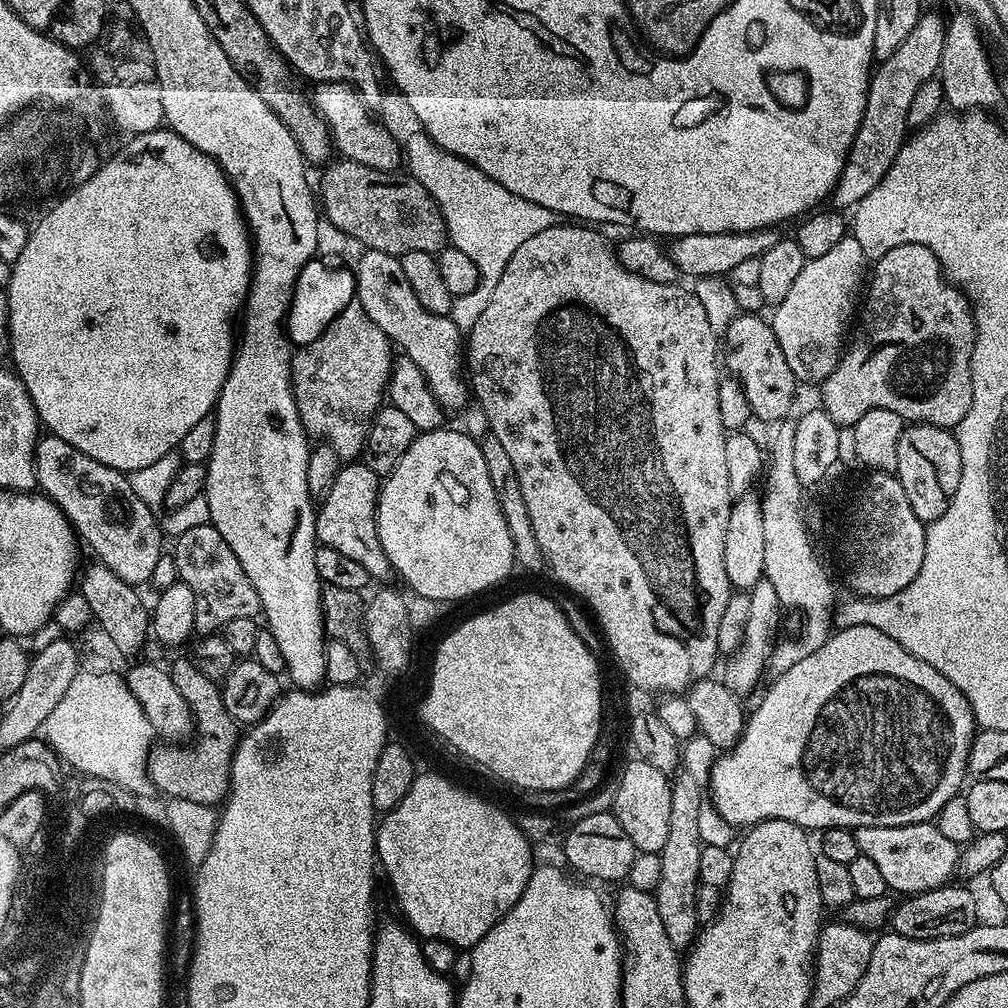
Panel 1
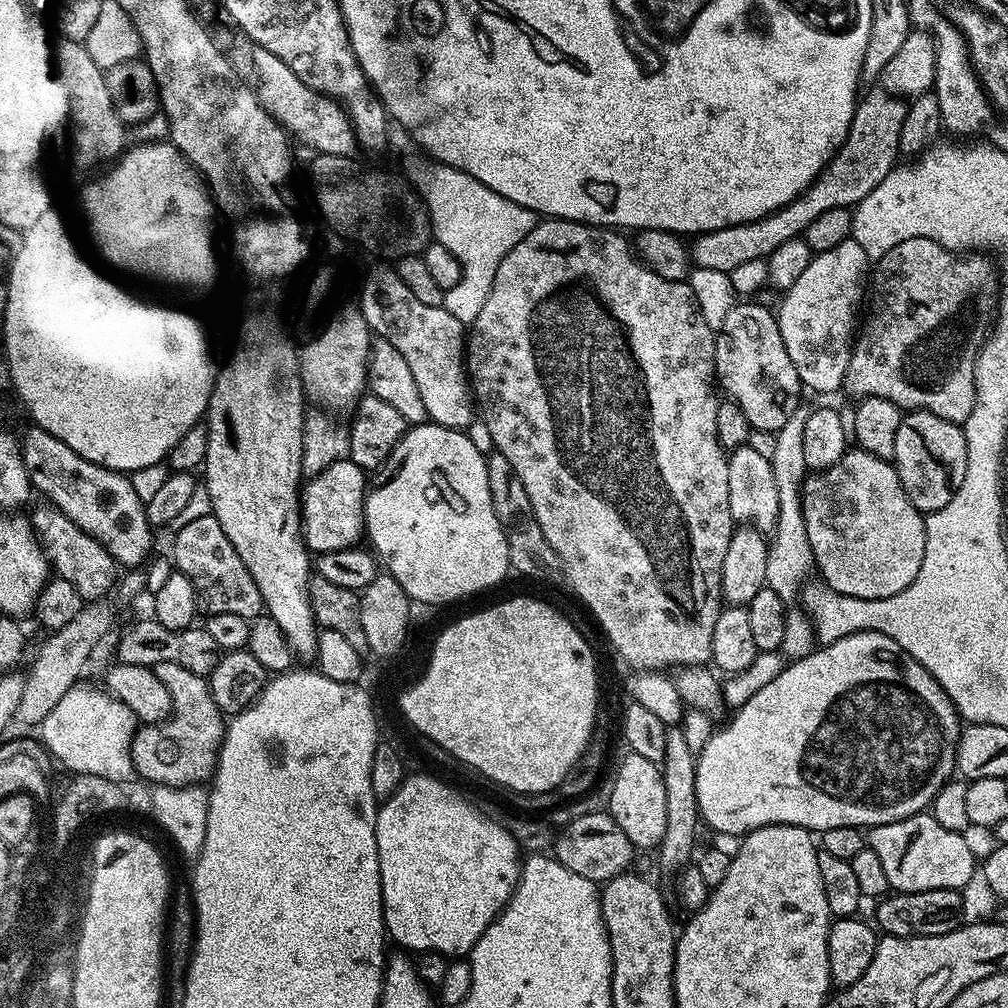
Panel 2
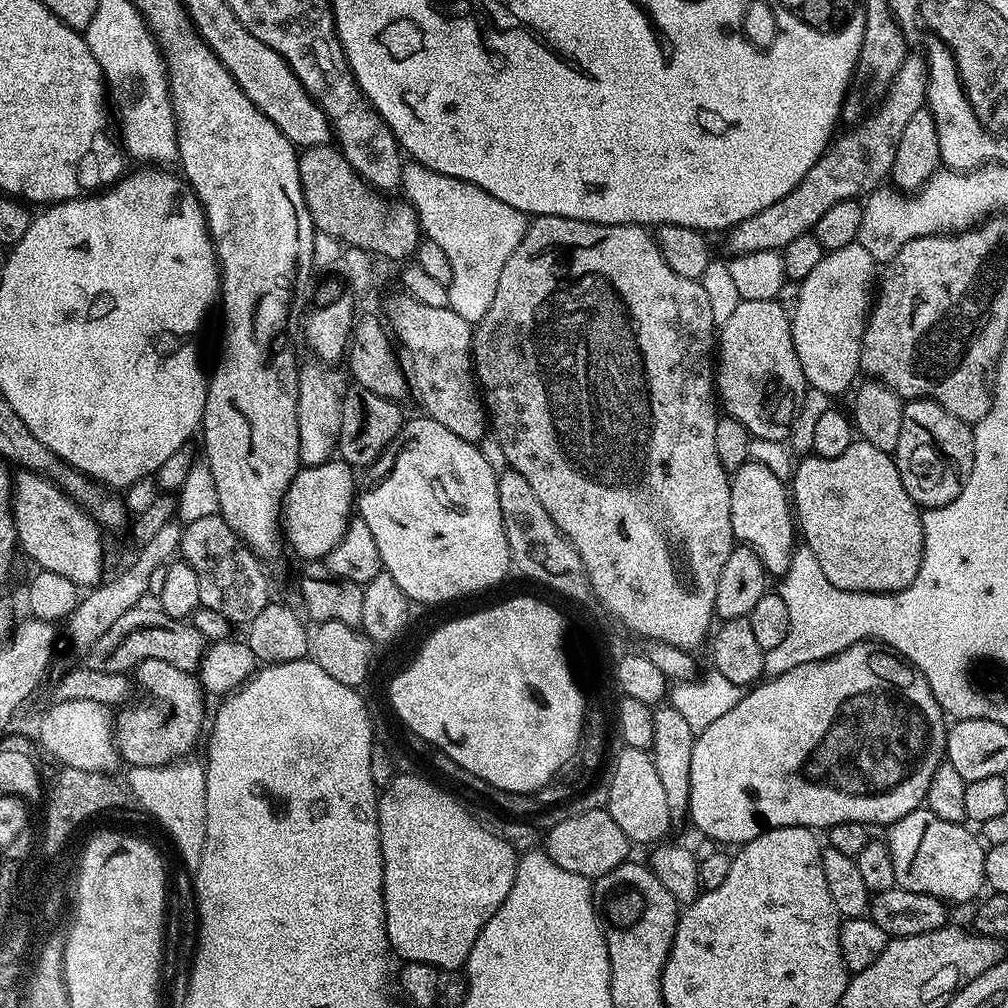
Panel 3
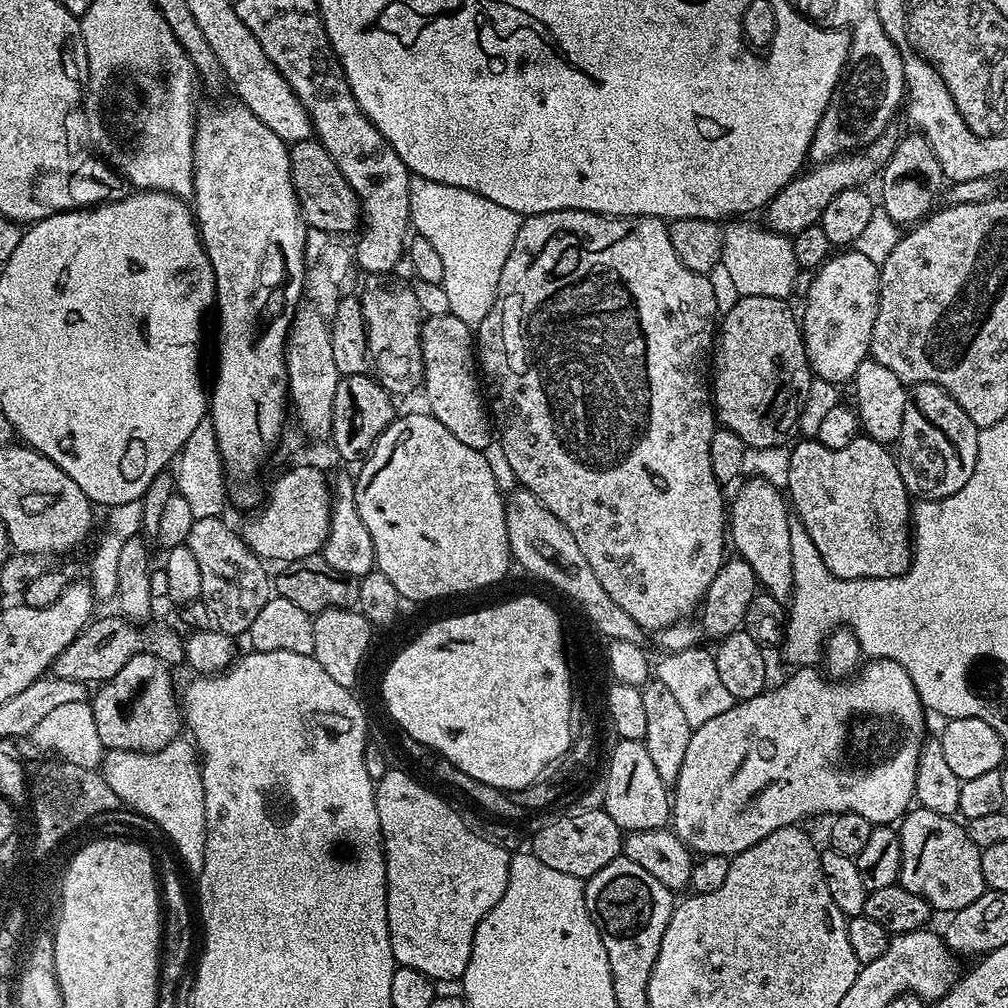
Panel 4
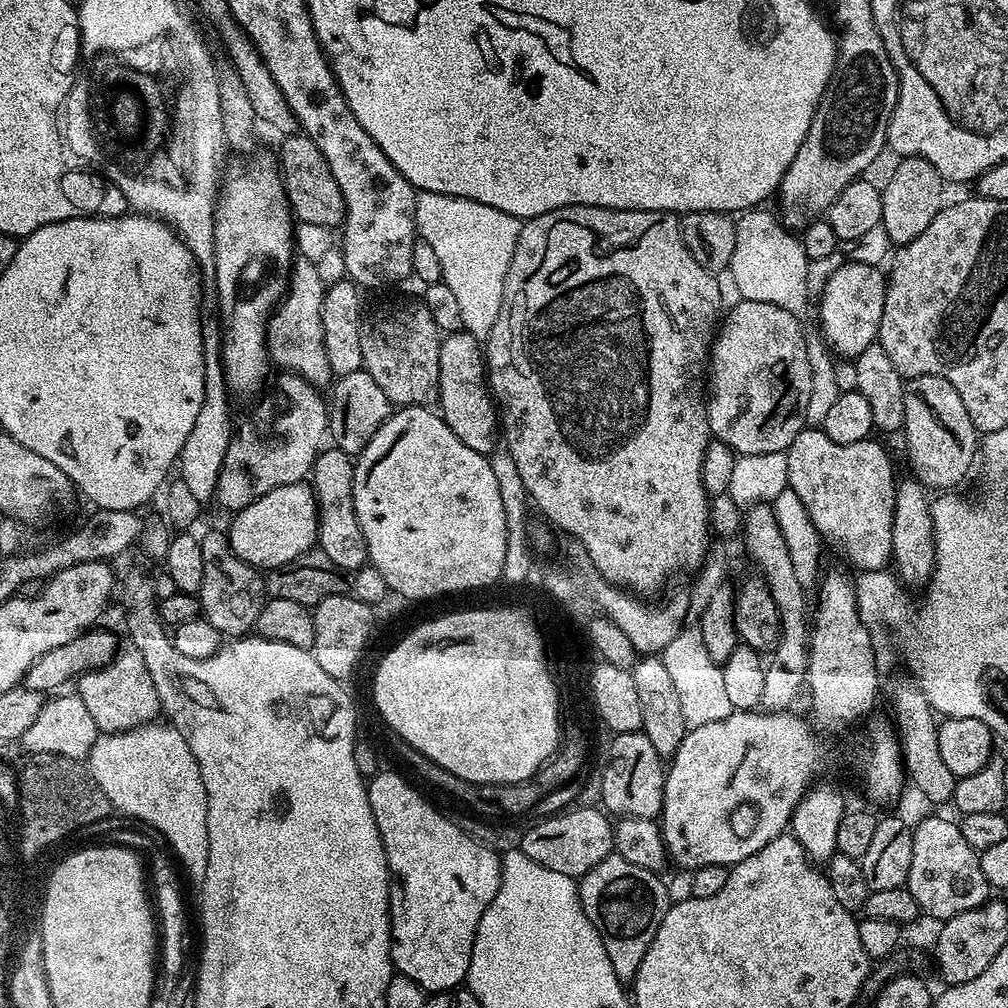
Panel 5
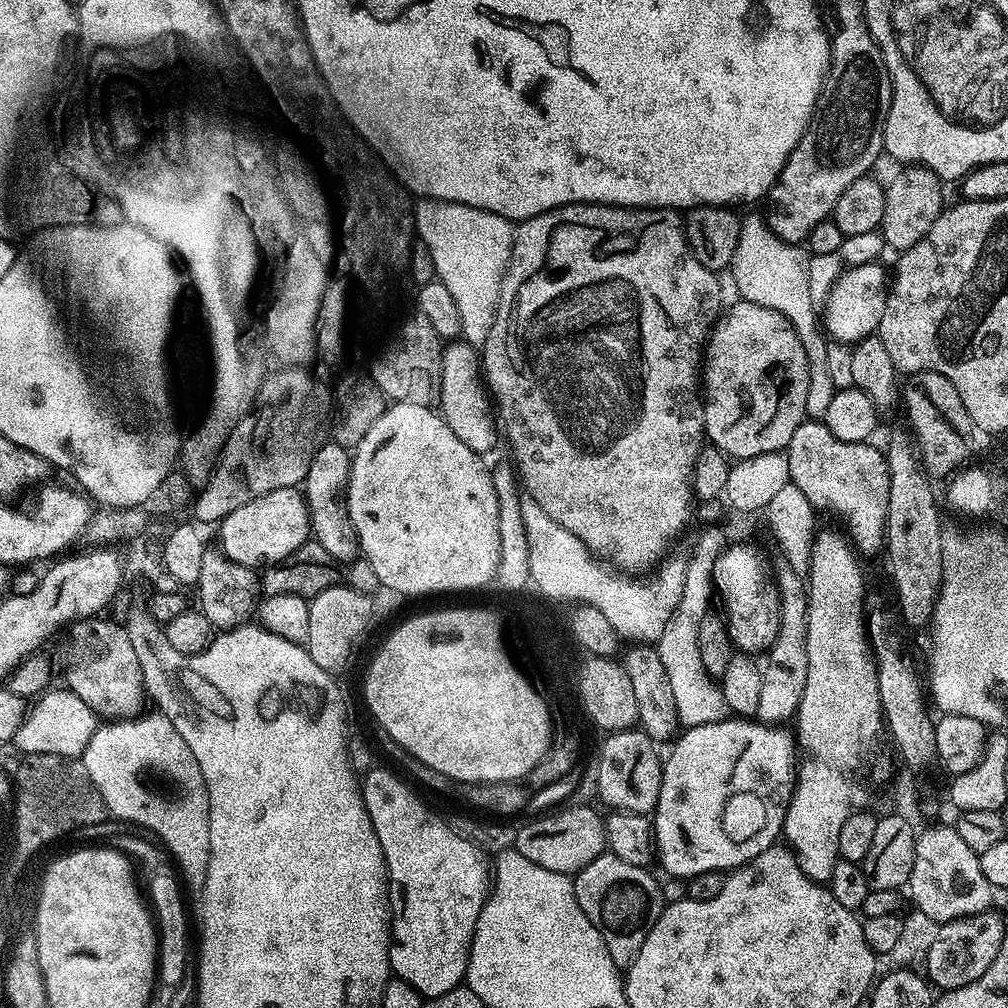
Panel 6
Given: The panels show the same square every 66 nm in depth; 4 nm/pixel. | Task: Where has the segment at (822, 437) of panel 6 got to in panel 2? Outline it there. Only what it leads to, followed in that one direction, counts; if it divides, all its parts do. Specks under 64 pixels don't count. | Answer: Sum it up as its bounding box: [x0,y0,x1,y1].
[800,447,926,600]

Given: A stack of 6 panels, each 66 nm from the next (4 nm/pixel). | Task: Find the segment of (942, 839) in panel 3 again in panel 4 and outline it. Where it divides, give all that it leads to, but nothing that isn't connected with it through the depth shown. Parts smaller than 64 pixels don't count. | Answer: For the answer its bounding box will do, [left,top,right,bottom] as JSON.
[899,806,986,914]

